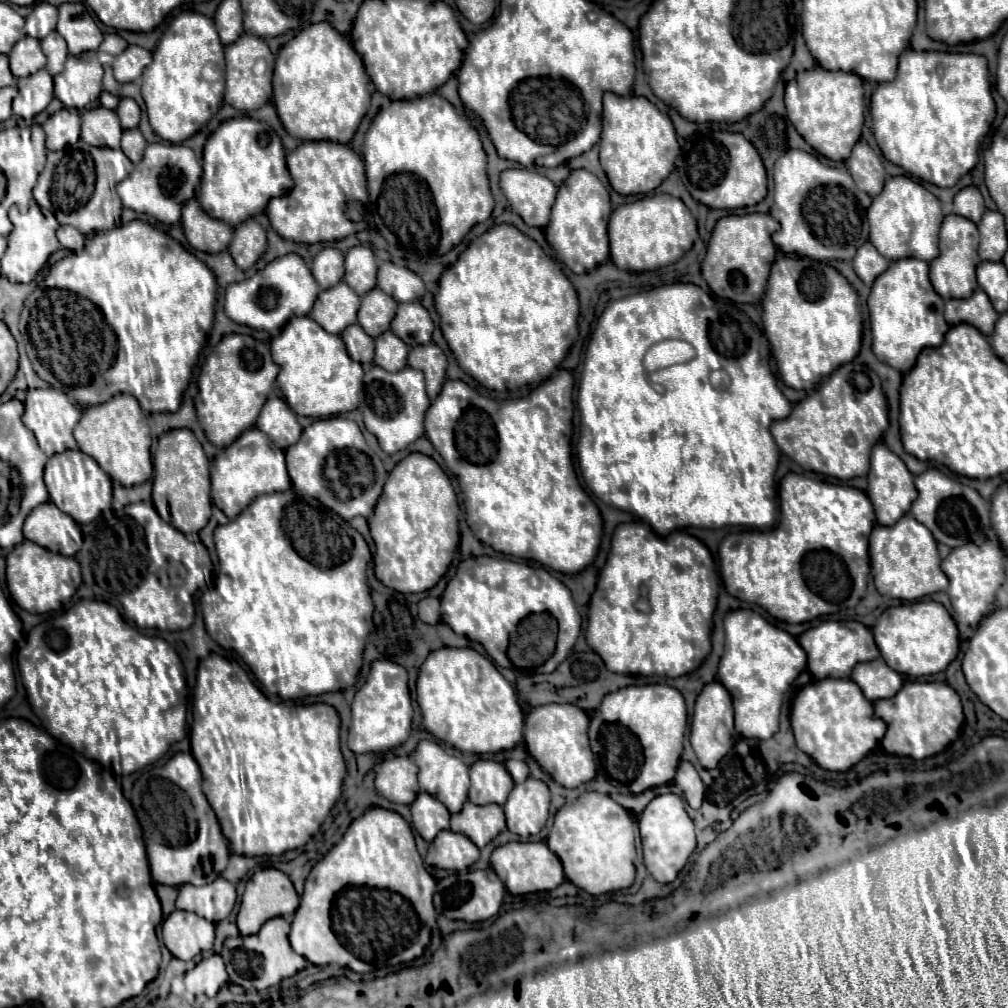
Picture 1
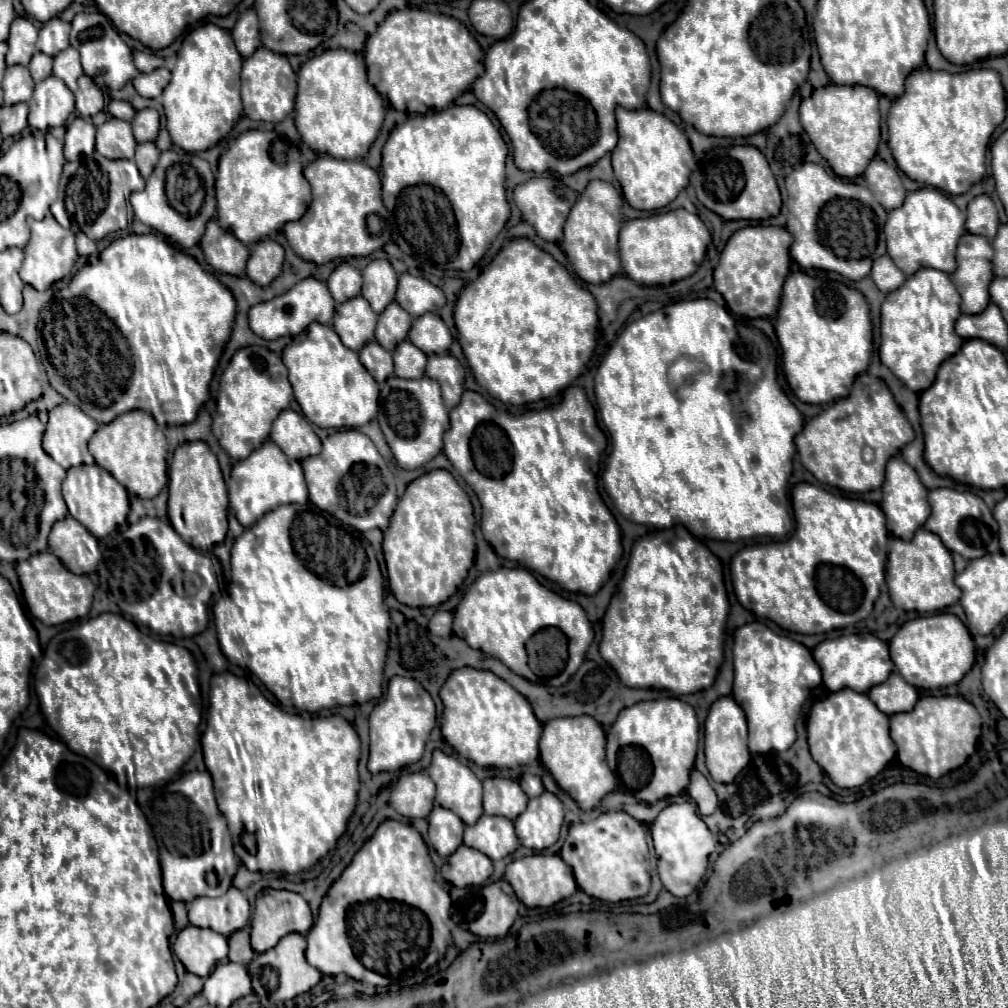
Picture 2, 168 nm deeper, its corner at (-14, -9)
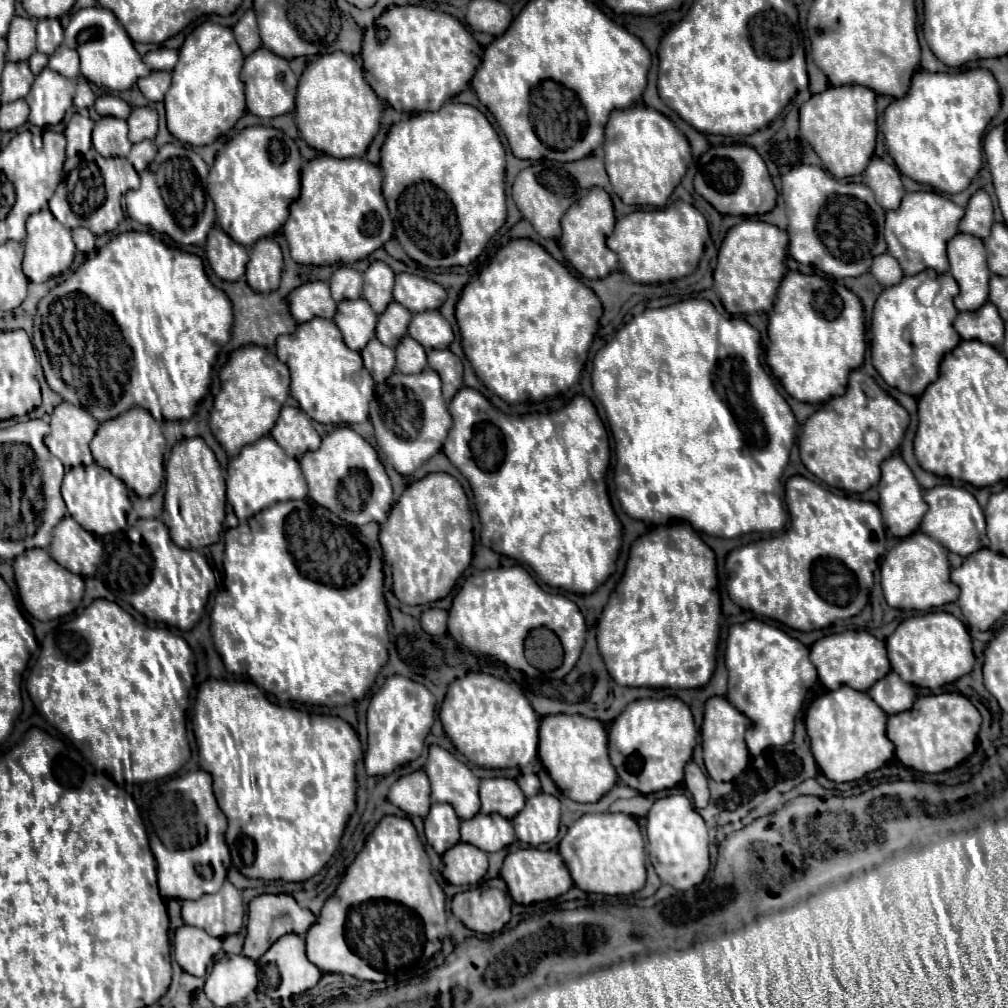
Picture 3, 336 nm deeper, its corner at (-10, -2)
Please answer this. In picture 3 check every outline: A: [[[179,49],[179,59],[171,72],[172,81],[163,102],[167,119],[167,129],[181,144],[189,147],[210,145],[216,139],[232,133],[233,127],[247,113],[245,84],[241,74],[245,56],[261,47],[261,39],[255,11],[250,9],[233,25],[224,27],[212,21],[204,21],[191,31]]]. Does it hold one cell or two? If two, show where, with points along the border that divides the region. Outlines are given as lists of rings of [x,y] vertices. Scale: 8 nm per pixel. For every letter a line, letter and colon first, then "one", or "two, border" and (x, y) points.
A: two, border (231, 27), (237, 45), (244, 56)

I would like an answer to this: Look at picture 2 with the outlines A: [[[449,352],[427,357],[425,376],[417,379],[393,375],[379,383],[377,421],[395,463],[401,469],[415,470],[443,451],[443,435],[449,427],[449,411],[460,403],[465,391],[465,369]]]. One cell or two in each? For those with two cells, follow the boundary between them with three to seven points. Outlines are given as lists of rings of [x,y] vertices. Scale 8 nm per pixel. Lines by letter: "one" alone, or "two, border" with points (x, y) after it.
A: two, border (425, 376), (432, 377), (439, 384), (443, 404), (448, 411)

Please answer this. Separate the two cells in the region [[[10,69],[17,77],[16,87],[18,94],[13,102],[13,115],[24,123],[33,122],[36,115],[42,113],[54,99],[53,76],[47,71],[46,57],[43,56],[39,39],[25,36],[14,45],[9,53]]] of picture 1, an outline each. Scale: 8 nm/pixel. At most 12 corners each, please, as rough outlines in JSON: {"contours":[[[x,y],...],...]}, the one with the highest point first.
{"contours":[[[25,36],[9,53],[14,77],[46,67],[39,39]],[[46,68],[17,78],[13,115],[33,122],[54,99]]]}

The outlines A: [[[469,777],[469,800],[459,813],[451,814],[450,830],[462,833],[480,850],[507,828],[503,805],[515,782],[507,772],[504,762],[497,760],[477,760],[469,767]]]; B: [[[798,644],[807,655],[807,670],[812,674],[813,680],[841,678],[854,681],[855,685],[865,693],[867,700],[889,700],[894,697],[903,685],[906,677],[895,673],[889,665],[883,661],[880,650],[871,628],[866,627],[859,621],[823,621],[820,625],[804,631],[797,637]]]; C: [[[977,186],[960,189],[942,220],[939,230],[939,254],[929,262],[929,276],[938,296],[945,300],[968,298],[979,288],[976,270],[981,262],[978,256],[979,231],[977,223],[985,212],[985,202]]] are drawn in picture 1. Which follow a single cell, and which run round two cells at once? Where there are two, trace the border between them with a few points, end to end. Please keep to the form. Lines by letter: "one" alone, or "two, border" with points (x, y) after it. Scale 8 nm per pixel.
A: two, border (469, 800), (476, 804), (493, 802), (502, 806)
B: two, border (880, 657), (877, 656), (872, 660), (858, 663), (853, 668), (850, 674), (851, 677)
C: two, border (949, 212), (965, 216), (976, 224)

